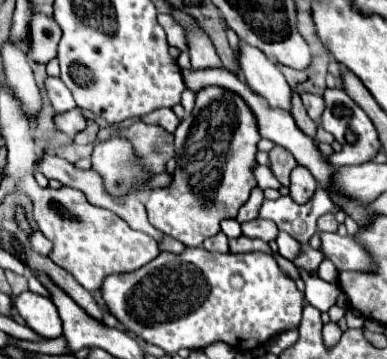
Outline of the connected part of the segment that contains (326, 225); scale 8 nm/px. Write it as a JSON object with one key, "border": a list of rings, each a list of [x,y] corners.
{"border":[[[333,212],[323,214],[323,216],[319,218],[319,222],[317,222],[317,230],[319,230],[319,232],[337,232],[337,226],[339,226],[339,224],[337,224]]]}

